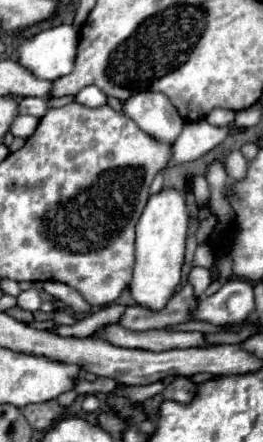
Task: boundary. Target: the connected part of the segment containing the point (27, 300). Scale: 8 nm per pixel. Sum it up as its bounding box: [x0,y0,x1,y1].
[17,281,43,313]

